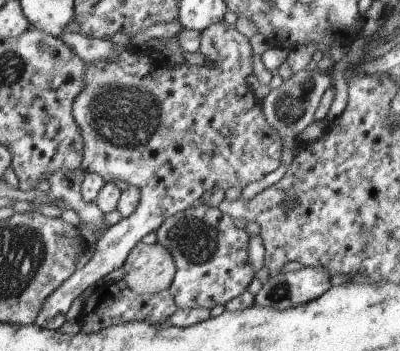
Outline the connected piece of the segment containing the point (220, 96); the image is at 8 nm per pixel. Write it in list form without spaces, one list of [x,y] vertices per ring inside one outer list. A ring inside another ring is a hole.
[[[223,20],[216,22],[216,24],[211,24],[207,26],[202,32],[200,32],[200,40],[198,46],[198,52],[201,52],[204,55],[206,61],[212,62],[209,66],[199,66],[199,65],[189,65],[181,60],[177,62],[170,62],[163,58],[161,55],[158,55],[156,51],[150,52],[146,48],[135,49],[129,45],[113,44],[111,47],[116,52],[116,58],[114,60],[94,60],[94,62],[88,62],[84,64],[84,76],[82,76],[82,89],[80,94],[72,100],[71,105],[71,115],[72,118],[76,121],[76,126],[80,130],[80,136],[83,142],[82,146],[82,160],[80,164],[80,169],[84,173],[94,173],[100,176],[105,183],[115,182],[116,180],[122,180],[127,182],[129,185],[135,186],[139,190],[139,201],[137,207],[134,209],[134,212],[123,218],[121,221],[109,226],[109,228],[100,236],[96,242],[90,260],[84,264],[82,268],[76,269],[68,280],[64,280],[62,284],[50,296],[46,296],[38,316],[35,318],[35,324],[38,324],[40,328],[48,330],[56,330],[60,328],[64,322],[64,314],[68,312],[72,300],[78,295],[80,295],[86,288],[95,286],[95,282],[102,279],[109,272],[112,272],[114,269],[121,269],[121,266],[124,262],[124,259],[127,256],[127,253],[130,252],[130,249],[142,238],[146,236],[148,232],[155,232],[159,224],[162,224],[166,218],[180,212],[185,208],[188,208],[190,205],[202,201],[207,193],[213,189],[218,188],[222,190],[227,190],[228,188],[236,187],[243,188],[250,182],[262,179],[268,172],[276,170],[279,166],[279,151],[282,149],[282,142],[279,140],[278,132],[270,126],[264,120],[264,114],[262,114],[262,108],[260,100],[254,97],[253,90],[246,84],[246,76],[252,72],[252,50],[250,49],[250,44],[248,39],[243,34],[240,34],[235,25],[229,25]],[[232,48],[232,66],[228,68],[225,65],[226,50]]]

